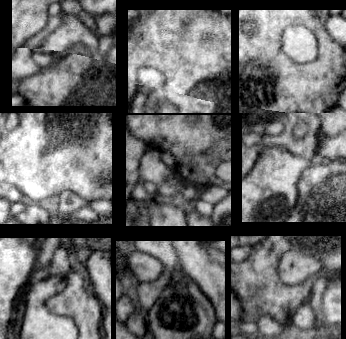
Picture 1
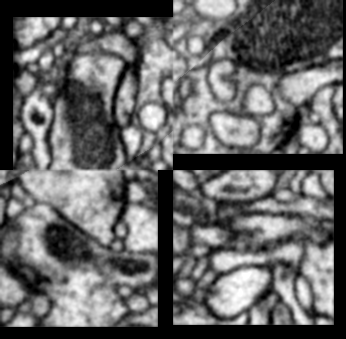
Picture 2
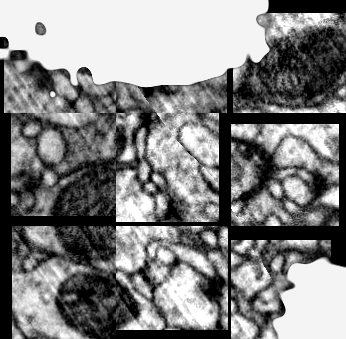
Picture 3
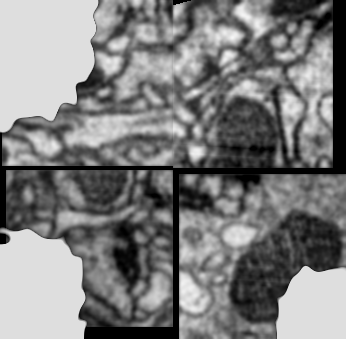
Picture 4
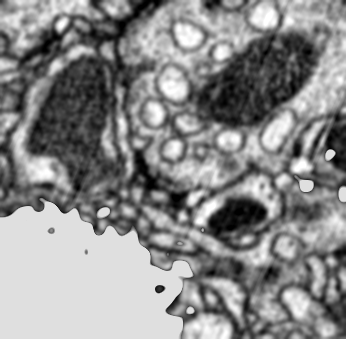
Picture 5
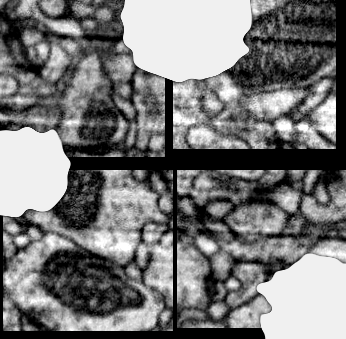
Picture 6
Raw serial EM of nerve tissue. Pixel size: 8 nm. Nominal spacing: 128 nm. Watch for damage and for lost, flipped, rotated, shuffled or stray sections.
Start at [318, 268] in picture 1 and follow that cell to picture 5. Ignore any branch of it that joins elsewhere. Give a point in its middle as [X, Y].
[287, 248]

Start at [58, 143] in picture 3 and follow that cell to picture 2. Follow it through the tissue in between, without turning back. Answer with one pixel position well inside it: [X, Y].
[83, 177]

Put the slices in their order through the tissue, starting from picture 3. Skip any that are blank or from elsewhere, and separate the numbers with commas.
3, 6, 2, 4, 5, 1

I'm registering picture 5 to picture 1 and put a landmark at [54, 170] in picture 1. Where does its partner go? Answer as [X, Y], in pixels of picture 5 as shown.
[41, 170]

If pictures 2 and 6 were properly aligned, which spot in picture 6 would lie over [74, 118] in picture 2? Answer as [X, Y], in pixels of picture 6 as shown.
[70, 99]

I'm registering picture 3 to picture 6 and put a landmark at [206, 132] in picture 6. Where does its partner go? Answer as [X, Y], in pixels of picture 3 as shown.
[193, 134]

